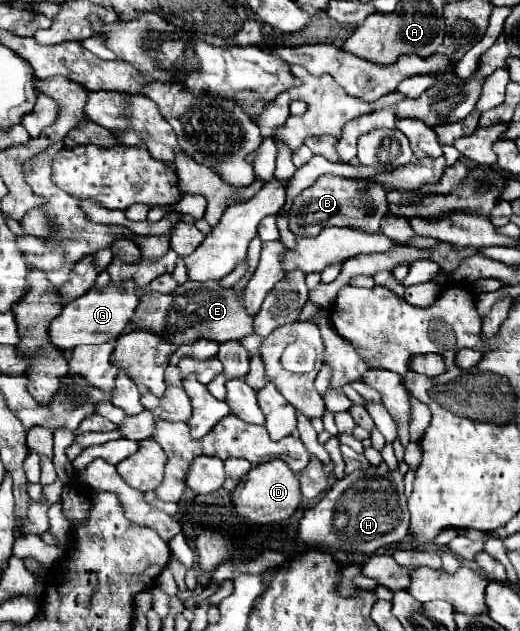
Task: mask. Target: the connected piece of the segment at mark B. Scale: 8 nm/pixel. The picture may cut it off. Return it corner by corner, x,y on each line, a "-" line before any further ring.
332,174
320,176
314,186
304,190
294,198
290,208
290,230
296,236
316,236
322,228
328,226
346,226
354,230
364,230
368,234
380,232
380,222
386,216
386,190
376,184
360,184
354,178
340,178

